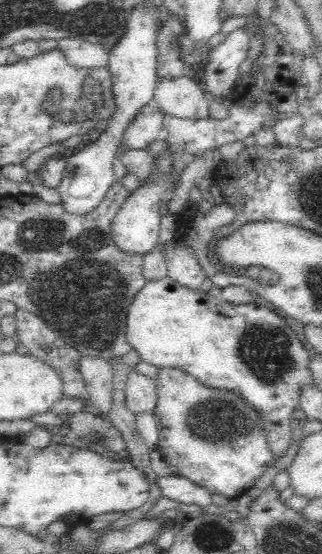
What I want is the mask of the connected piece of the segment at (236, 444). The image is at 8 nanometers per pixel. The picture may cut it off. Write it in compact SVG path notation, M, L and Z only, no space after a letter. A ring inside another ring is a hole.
M172 365L158 367L153 379L158 391L157 406L153 411L159 432L157 448L168 462L172 474L188 478L212 495L217 493L232 499L244 495L268 470L268 466L274 465L265 436L255 424L254 411L235 394L206 388L190 373Z

